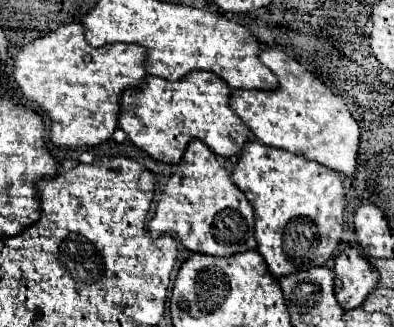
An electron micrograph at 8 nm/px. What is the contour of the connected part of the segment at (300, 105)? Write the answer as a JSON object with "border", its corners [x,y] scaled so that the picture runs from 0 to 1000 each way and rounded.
{"border":[[[680,141],[660,159],[660,183],[695,220],[706,239],[706,269],[695,275],[589,275],[584,330],[609,355],[609,367],[640,398],[640,410],[680,446],[721,453],[751,471],[772,471],[787,489],[802,489],[863,532],[893,538],[904,520],[904,465],[909,465],[909,422],[914,391],[909,373],[893,361],[883,324],[863,294],[853,294],[822,251],[812,251],[797,226],[777,220],[761,190],[736,177],[716,147]]]}

